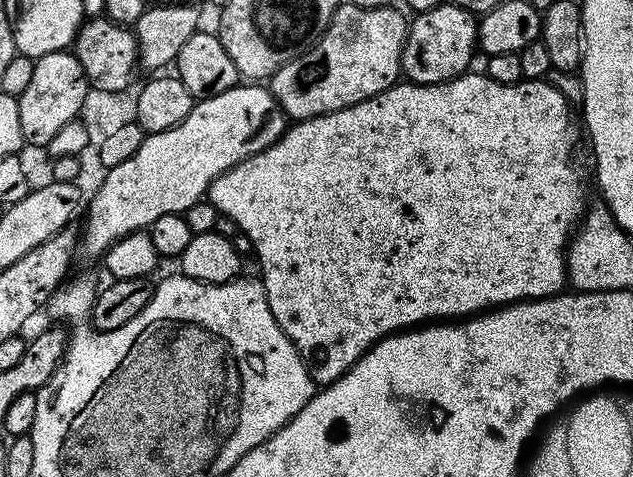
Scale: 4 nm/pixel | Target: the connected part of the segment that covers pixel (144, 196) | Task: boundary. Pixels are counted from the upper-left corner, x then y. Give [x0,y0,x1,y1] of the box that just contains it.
[80,84,288,255]

